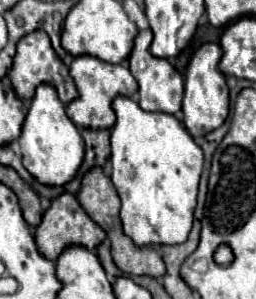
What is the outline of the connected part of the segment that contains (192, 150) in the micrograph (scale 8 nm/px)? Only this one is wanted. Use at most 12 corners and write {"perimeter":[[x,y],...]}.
{"perimeter":[[113,100],[125,236],[183,244],[203,150],[171,114]]}

